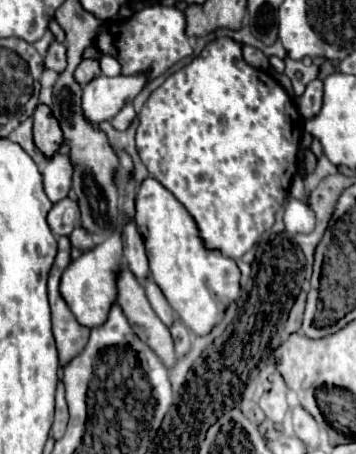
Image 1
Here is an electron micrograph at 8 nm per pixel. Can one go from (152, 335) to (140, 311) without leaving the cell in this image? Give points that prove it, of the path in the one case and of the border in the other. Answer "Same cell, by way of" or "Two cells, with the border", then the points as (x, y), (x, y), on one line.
Same cell, by way of (151, 321)

